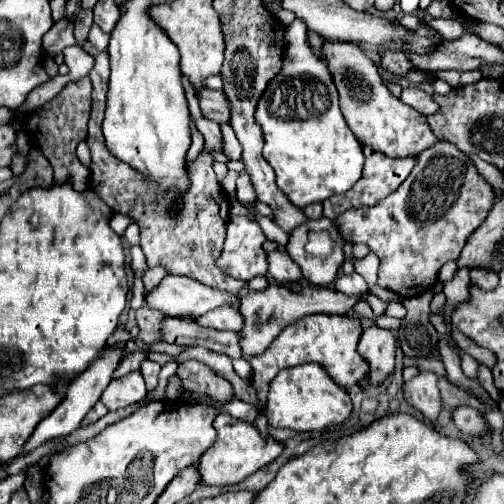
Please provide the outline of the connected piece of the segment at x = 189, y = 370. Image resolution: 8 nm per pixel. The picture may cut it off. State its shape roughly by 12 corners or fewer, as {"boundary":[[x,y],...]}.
{"boundary":[[184,360],[178,376],[190,396],[218,402],[234,396],[232,384],[198,360]]}

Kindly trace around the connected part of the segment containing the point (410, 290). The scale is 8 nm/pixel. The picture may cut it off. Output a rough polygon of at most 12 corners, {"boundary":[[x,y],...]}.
{"boundary":[[456,144],[418,154],[378,206],[336,218],[378,286],[430,290],[494,190]]}

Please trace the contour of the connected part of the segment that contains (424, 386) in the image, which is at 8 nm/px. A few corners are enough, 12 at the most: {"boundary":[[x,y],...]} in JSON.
{"boundary":[[418,372],[404,398],[430,422],[442,408],[438,376]]}

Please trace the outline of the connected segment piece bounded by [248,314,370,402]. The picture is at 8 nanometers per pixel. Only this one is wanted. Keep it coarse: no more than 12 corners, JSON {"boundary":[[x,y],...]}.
{"boundary":[[304,316],[248,360],[266,402],[282,370],[318,362],[346,388],[368,374],[362,324]]}

